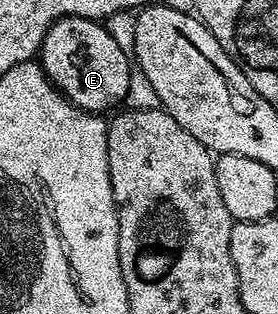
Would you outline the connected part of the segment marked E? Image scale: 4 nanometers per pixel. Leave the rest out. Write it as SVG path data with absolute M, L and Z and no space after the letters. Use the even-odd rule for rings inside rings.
M62 16L51 24L51 29L45 34L43 44L40 46L37 56L43 65L43 72L51 79L52 84L78 108L84 112L96 114L106 113L106 108L114 109L115 103L126 101L127 91L130 89L130 78L133 64L128 60L79 60L81 48L85 48L87 40L93 40L93 36L103 36L101 30L97 30L100 21L86 20L80 16Z

